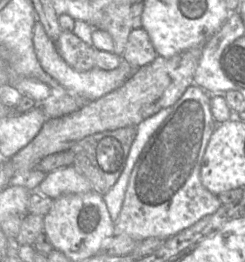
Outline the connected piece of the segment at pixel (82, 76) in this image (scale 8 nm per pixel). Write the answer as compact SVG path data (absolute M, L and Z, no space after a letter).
M36 21L33 27L33 47L35 55L43 68L43 70L53 77L67 92L75 93L85 99L94 101L95 99L104 96L113 90L122 86L137 70L137 67L131 66L126 61L113 69L104 70L94 67L93 69L85 72L77 71L70 67L58 54L54 43L47 36L43 26L40 22Z

